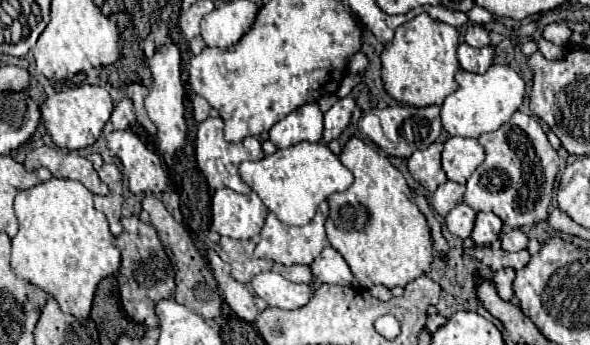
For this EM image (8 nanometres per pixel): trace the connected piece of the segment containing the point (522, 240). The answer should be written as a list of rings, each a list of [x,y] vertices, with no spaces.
[[[510,230],[506,234],[502,234],[502,250],[508,250],[508,252],[518,252],[518,250],[524,250],[528,244],[528,238],[522,230]]]

